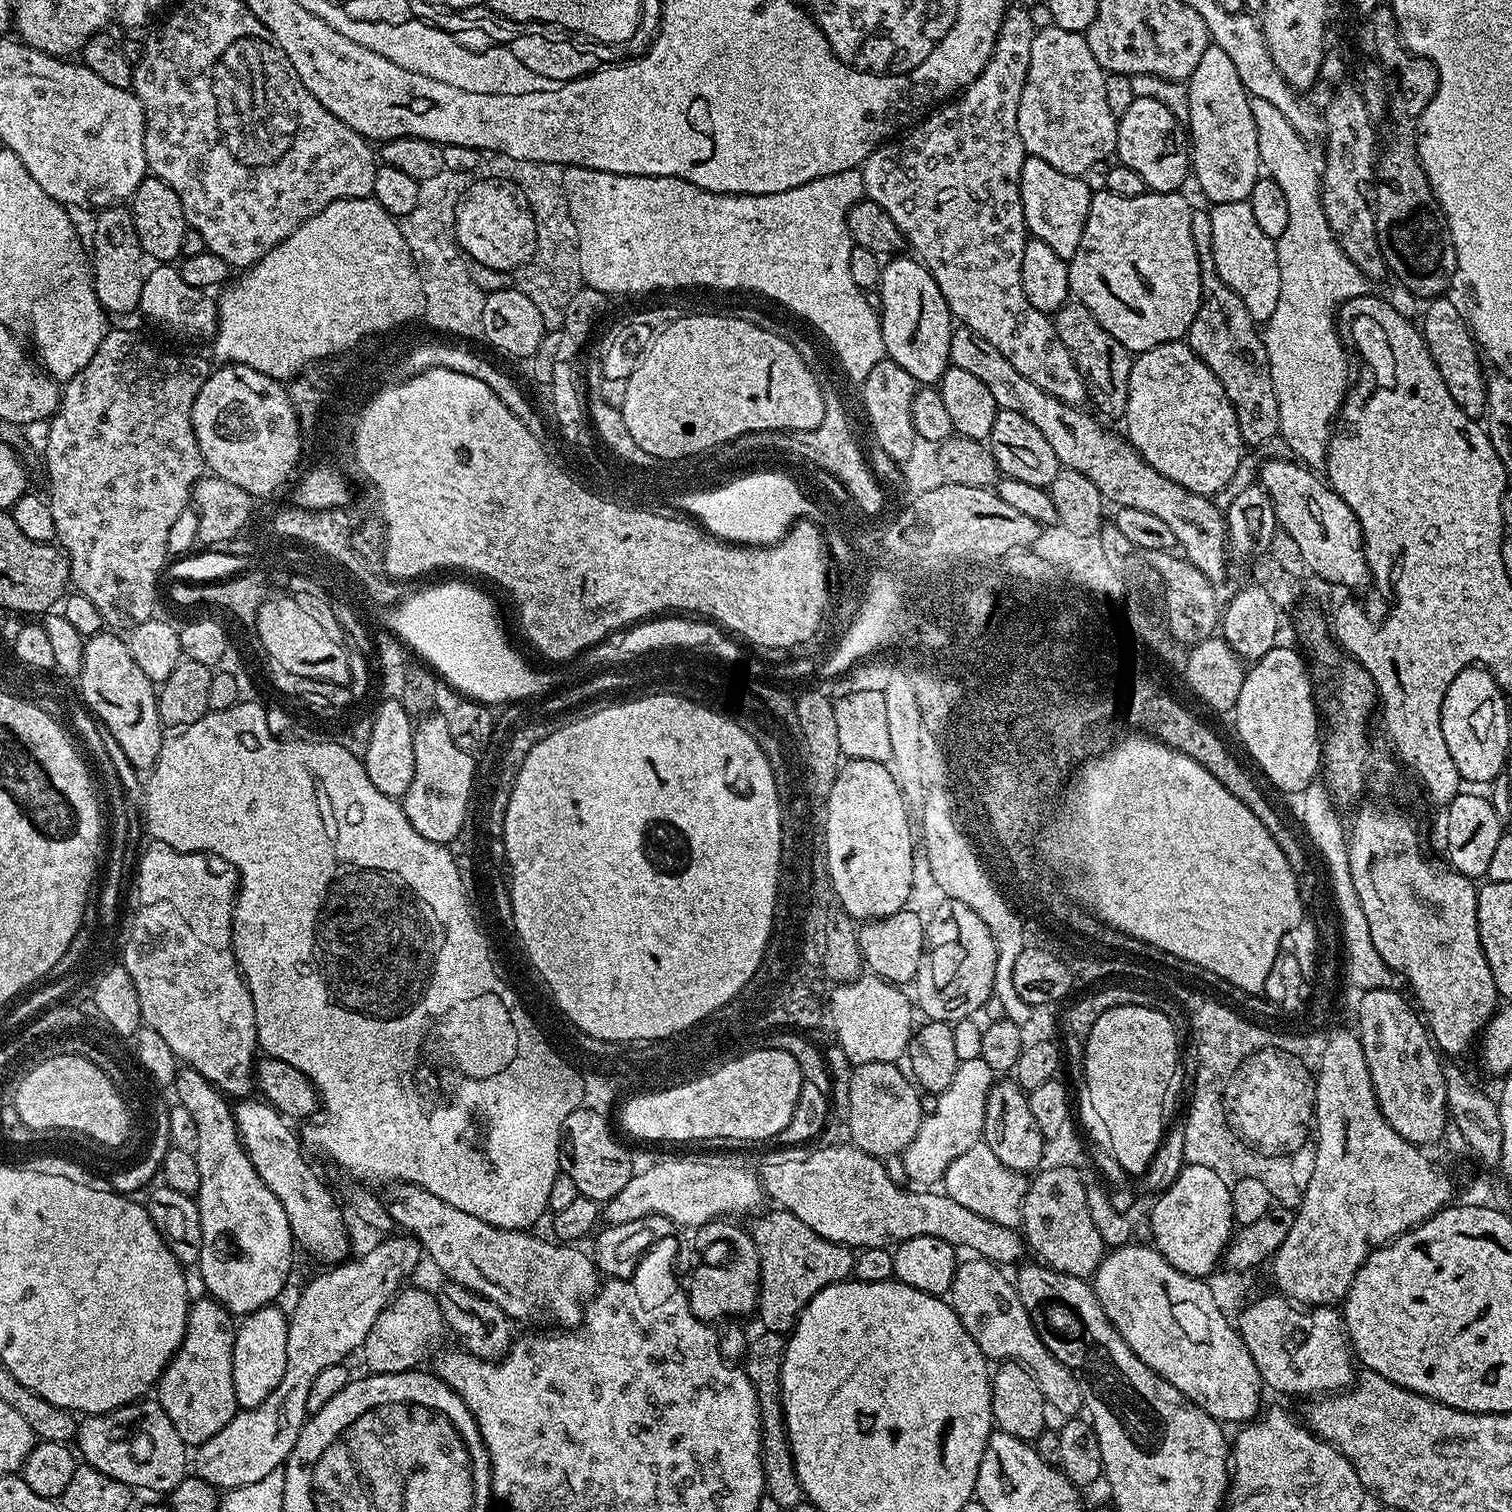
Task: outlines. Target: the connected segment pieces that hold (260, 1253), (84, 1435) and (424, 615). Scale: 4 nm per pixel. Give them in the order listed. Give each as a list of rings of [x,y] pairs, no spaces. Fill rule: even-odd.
[[[184,1066],[177,1071],[174,1083],[174,1091],[178,1099],[179,1107],[190,1110],[190,1115],[194,1118],[194,1123],[198,1130],[198,1150],[196,1151],[196,1161],[198,1162],[198,1178],[200,1185],[195,1194],[198,1214],[201,1216],[201,1254],[198,1261],[198,1269],[200,1268],[200,1280],[204,1283],[204,1288],[211,1299],[231,1312],[233,1317],[243,1318],[252,1312],[257,1312],[260,1308],[269,1307],[280,1296],[280,1291],[288,1284],[288,1275],[292,1272],[292,1248],[294,1249],[294,1241],[292,1231],[290,1230],[290,1222],[286,1218],[286,1210],[282,1210],[282,1202],[278,1202],[278,1198],[274,1198],[272,1191],[266,1186],[266,1182],[262,1182],[262,1178],[258,1178],[258,1170],[254,1170],[254,1166],[250,1162],[250,1158],[244,1149],[244,1143],[240,1140],[240,1131],[236,1125],[236,1119],[232,1113],[233,1105],[226,1099],[225,1093],[215,1088],[207,1078],[202,1074],[198,1074],[192,1068]]]
[[[142,1400],[102,1415],[85,1417],[77,1425],[76,1448],[83,1461],[92,1468],[136,1490],[142,1488],[167,1494],[190,1472],[189,1445],[182,1442],[178,1430],[175,1430],[174,1424],[156,1400]]]
[[[442,582],[422,592],[413,591],[406,596],[404,606],[384,612],[384,620],[384,628],[388,632],[398,637],[412,652],[414,650],[421,661],[467,699],[490,705],[498,703],[500,698],[515,696],[522,702],[522,694],[527,694],[530,699],[538,698],[538,695],[551,691],[550,688],[560,680],[556,672],[545,669],[540,674],[534,674],[520,662],[516,647],[513,643],[510,644],[489,596],[466,582]]]

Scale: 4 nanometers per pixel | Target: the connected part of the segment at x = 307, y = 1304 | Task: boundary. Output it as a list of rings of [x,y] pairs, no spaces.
[[[407,1234],[396,1235],[381,1239],[384,1241],[356,1260],[352,1258],[324,1270],[328,1272],[318,1275],[305,1286],[288,1316],[286,1369],[280,1383],[270,1392],[265,1402],[254,1408],[237,1411],[235,1418],[218,1434],[197,1445],[192,1456],[192,1470],[195,1475],[207,1484],[214,1485],[218,1490],[231,1490],[261,1481],[267,1474],[284,1464],[307,1420],[309,1413],[306,1406],[307,1395],[314,1379],[328,1366],[343,1363],[348,1354],[353,1351],[355,1353],[361,1347],[377,1316],[401,1289],[404,1274],[412,1273],[420,1260],[423,1261],[424,1251],[416,1237]]]

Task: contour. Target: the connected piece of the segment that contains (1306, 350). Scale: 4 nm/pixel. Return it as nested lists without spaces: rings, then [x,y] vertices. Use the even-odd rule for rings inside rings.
[[[1256,100],[1252,113],[1254,114],[1254,126],[1258,134],[1258,154],[1263,171],[1272,177],[1274,182],[1278,182],[1282,194],[1286,194],[1286,206],[1290,210],[1290,222],[1286,222],[1286,231],[1275,241],[1277,248],[1278,267],[1281,270],[1281,294],[1278,297],[1278,306],[1275,307],[1274,314],[1270,315],[1266,327],[1263,329],[1264,349],[1268,355],[1268,365],[1270,366],[1270,374],[1274,382],[1274,390],[1278,398],[1278,418],[1280,419],[1279,439],[1288,443],[1288,448],[1293,457],[1299,463],[1313,469],[1319,469],[1328,459],[1328,441],[1332,438],[1334,431],[1334,421],[1337,419],[1340,407],[1344,404],[1344,397],[1348,394],[1350,387],[1350,376],[1348,380],[1348,356],[1344,353],[1345,341],[1342,339],[1341,333],[1338,331],[1338,309],[1341,304],[1345,304],[1348,300],[1353,300],[1359,296],[1369,295],[1370,281],[1368,277],[1362,274],[1362,270],[1358,270],[1358,266],[1354,266],[1354,262],[1350,262],[1350,258],[1346,258],[1344,251],[1340,249],[1340,244],[1336,240],[1336,235],[1330,230],[1330,222],[1326,220],[1326,214],[1322,208],[1322,198],[1320,197],[1320,174],[1321,169],[1318,167],[1318,160],[1312,157],[1313,149],[1299,136],[1297,130],[1290,126],[1290,122],[1286,120],[1285,115],[1270,105],[1266,101]]]

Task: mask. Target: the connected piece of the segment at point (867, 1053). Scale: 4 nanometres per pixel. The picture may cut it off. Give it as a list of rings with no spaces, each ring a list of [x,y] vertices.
[[[864,974],[860,977],[856,978],[855,980],[847,983],[839,983],[835,985],[832,989],[833,992],[830,996],[830,1004],[828,1003],[828,1014],[832,1022],[834,1024],[834,1028],[836,1030],[836,1042],[840,1045],[840,1048],[845,1050],[846,1056],[850,1058],[852,1064],[855,1066],[857,1064],[869,1064],[870,1062],[884,1062],[884,1063],[895,1063],[899,1060],[899,1058],[905,1055],[908,1047],[908,1041],[911,1040],[911,1034],[914,1030],[914,1023],[912,1024],[912,1008],[914,1012],[914,1006],[911,1002],[911,999],[903,993],[904,990],[900,989],[897,985],[893,985],[889,982],[885,982],[878,976],[873,976],[871,974]]]

